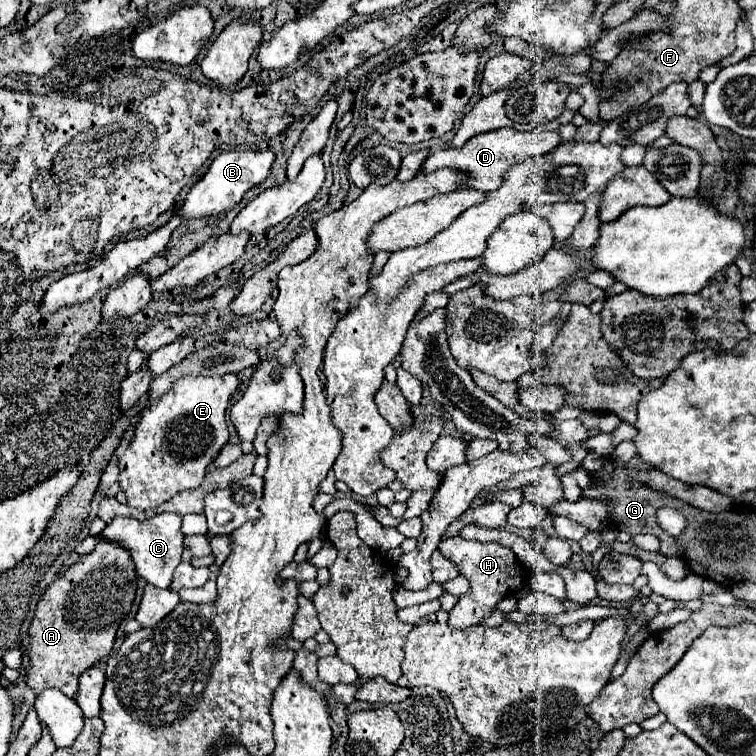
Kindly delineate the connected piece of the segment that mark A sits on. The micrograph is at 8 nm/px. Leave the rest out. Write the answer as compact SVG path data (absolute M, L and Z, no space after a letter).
M97 542L93 552L81 556L49 584L37 602L27 632L27 662L23 662L27 686L35 694L41 694L45 688L57 688L65 696L75 698L79 676L111 654L117 628L127 618L135 600L135 588L137 572L129 552L105 542Z

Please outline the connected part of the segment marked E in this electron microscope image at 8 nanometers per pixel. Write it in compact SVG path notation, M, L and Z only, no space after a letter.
M237 374L179 376L157 402L145 408L117 462L119 484L131 508L157 508L177 492L197 488L203 482L205 468L229 440L225 410L237 386Z

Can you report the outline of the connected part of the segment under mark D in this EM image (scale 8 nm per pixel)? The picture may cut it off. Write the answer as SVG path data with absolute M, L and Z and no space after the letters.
M499 128L499 130L491 130L487 134L479 134L471 140L467 140L463 148L443 148L441 152L431 154L425 160L423 170L429 172L429 170L439 170L439 168L461 168L469 174L467 188L473 188L479 192L489 192L489 190L497 190L497 186L501 186L505 168L509 168L509 164L515 164L517 160L525 160L529 156L539 156L539 154L551 152L559 144L561 144L559 132L547 132L543 128L531 128L525 132L515 130L515 128Z

